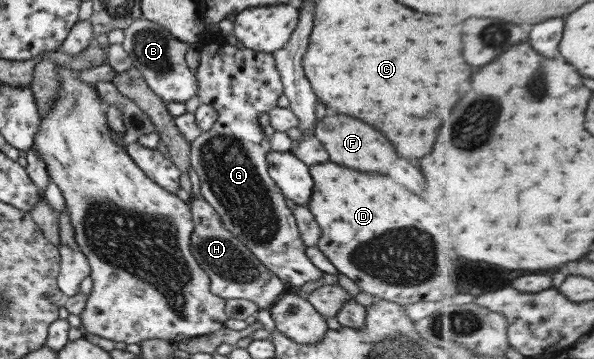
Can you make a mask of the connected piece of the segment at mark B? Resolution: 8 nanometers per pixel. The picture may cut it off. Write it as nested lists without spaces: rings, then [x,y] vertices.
[[[141,17],[123,29],[124,41],[121,47],[131,61],[131,68],[138,73],[140,80],[149,90],[158,94],[166,102],[185,103],[197,92],[197,81],[185,62],[184,54],[188,44],[174,39],[162,26]]]

